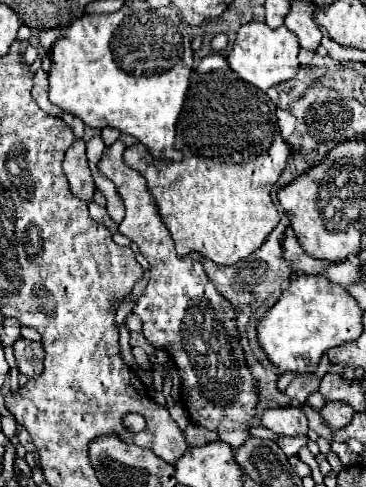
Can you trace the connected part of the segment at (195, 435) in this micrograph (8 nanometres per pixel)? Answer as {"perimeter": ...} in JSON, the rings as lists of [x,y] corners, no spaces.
{"perimeter":[[[194,424],[186,428],[184,436],[186,436],[186,438],[190,438],[190,442],[188,442],[188,444],[192,444],[192,446],[200,446],[200,444],[206,444],[206,442],[214,442],[214,440],[218,440],[218,436],[216,436],[214,432],[202,430],[200,426],[194,426]]]}

